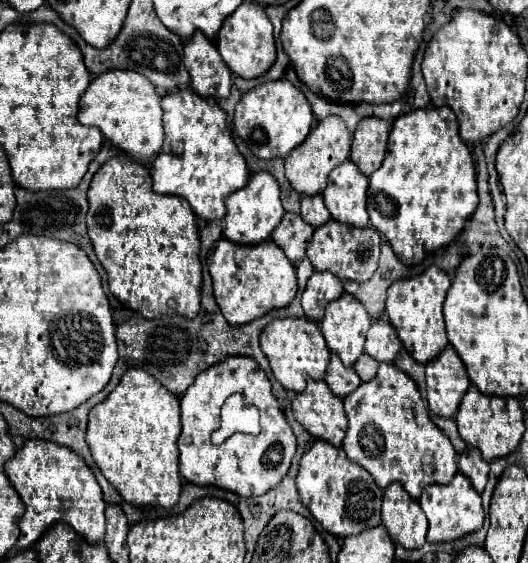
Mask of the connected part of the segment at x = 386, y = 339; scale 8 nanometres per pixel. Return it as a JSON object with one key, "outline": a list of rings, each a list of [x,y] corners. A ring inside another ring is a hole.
{"outline":[[[378,320],[370,326],[366,336],[366,352],[374,360],[392,364],[400,350],[402,350],[402,342],[388,320]]]}

